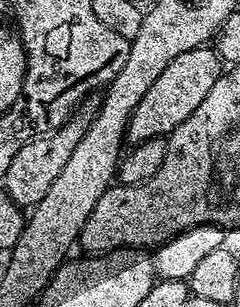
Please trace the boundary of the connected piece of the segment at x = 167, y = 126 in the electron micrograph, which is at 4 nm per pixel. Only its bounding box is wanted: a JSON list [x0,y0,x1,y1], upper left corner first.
[127,46,223,144]

